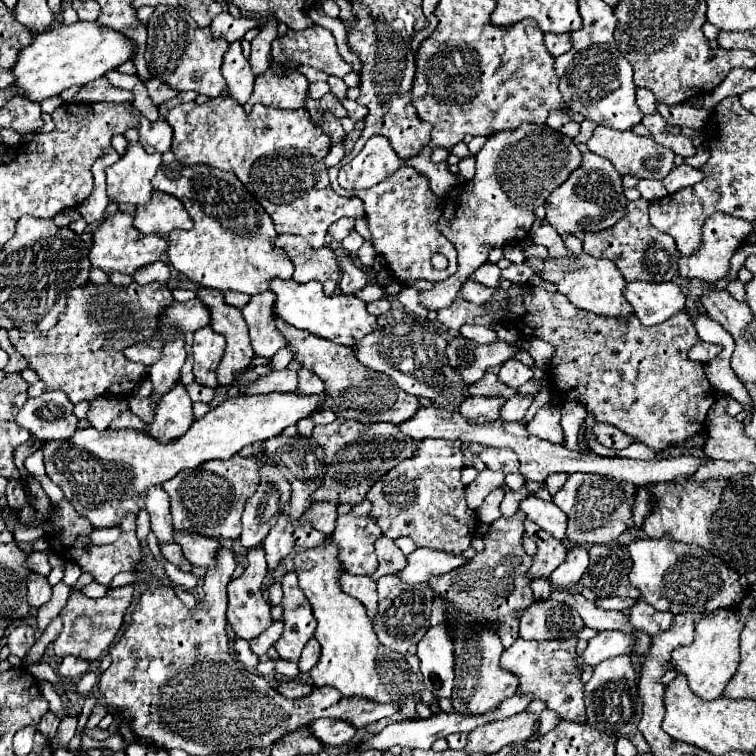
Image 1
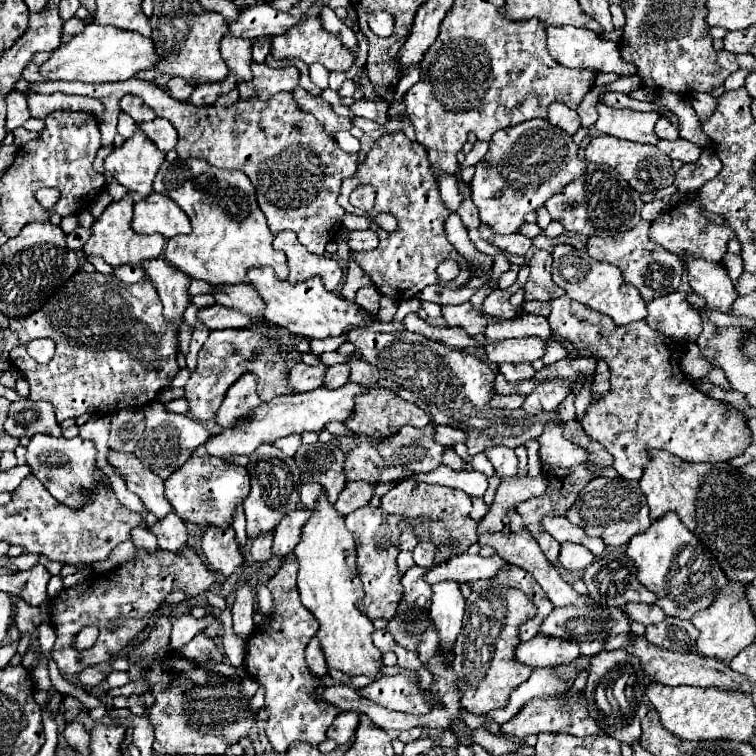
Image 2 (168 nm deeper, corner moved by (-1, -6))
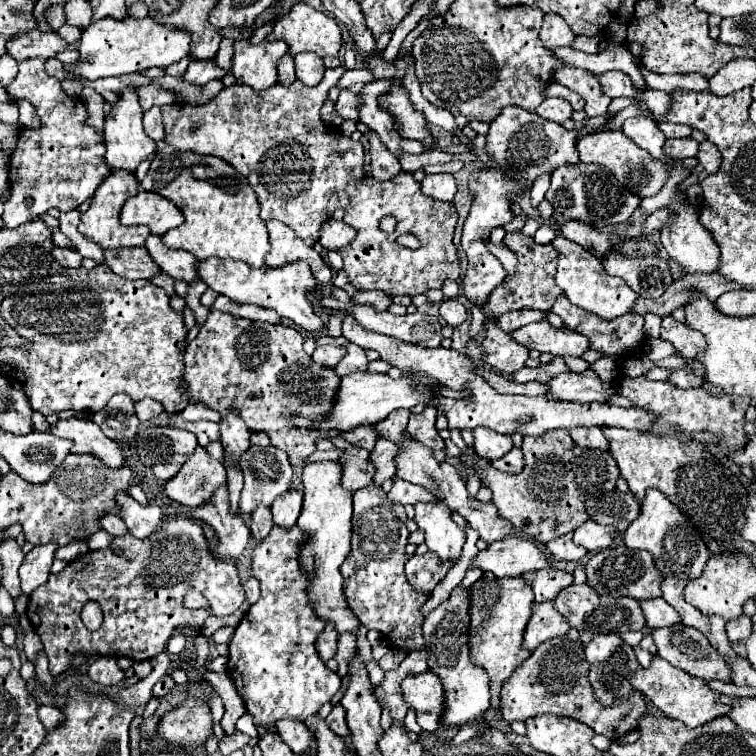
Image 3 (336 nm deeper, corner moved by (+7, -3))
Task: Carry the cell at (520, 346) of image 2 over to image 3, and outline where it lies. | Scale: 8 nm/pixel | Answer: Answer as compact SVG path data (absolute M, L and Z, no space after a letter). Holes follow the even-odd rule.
M546 319L538 323L530 323L526 327L520 327L518 331L512 331L514 341L528 349L548 351L552 355L572 355L582 357L584 351L588 351L588 337L578 333L576 329L556 329Z

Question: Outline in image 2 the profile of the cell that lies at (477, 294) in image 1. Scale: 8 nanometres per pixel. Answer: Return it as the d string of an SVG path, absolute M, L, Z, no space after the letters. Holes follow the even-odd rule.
M506 288L506 290L494 290L492 294L488 294L482 302L482 310L490 316L502 316L502 318L512 318L516 316L516 308L510 306L510 296L514 294L516 288Z

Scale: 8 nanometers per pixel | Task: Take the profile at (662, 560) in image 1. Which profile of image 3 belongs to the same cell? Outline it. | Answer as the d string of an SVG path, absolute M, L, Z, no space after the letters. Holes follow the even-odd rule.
M648 489L648 493L644 495L644 501L640 501L640 515L626 529L624 543L626 543L626 547L646 549L654 555L656 567L664 575L664 583L662 583L664 595L662 597L682 615L682 623L706 633L708 617L702 615L692 605L684 603L682 591L690 579L700 577L710 553L708 553L708 547L702 541L698 529L684 517L684 513L680 513L680 509L676 509L676 505L672 505L672 501L668 501L668 497L664 497L664 493L660 493L658 489Z

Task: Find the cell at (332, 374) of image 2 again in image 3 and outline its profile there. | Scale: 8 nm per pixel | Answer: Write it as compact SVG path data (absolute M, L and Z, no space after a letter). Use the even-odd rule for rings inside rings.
M350 343L348 345L348 355L336 365L336 371L344 377L344 375L350 375L354 371L366 371L368 369L368 357L366 357L366 351L360 347L360 345L354 345Z

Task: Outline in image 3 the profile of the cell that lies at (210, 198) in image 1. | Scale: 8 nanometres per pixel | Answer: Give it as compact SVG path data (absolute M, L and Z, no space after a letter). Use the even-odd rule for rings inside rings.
M162 147L152 159L142 187L172 201L186 217L184 225L162 235L166 247L190 251L198 261L218 257L240 259L252 267L264 267L264 255L270 251L270 241L266 223L258 215L260 205L256 193L248 179L224 159Z

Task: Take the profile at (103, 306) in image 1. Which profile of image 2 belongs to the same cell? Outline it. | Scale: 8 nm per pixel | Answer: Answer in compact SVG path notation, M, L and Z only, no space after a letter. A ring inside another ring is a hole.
M78 270L38 312L24 320L10 320L10 328L20 336L20 346L10 352L10 360L26 376L30 400L48 400L56 410L58 422L78 418L84 412L108 414L120 408L140 408L152 402L162 388L168 388L170 380L180 370L176 364L178 340L172 332L174 328L164 322L160 296L148 278L138 284L120 284L116 276ZM36 338L52 338L56 342L54 362L38 364L28 356L26 344Z

